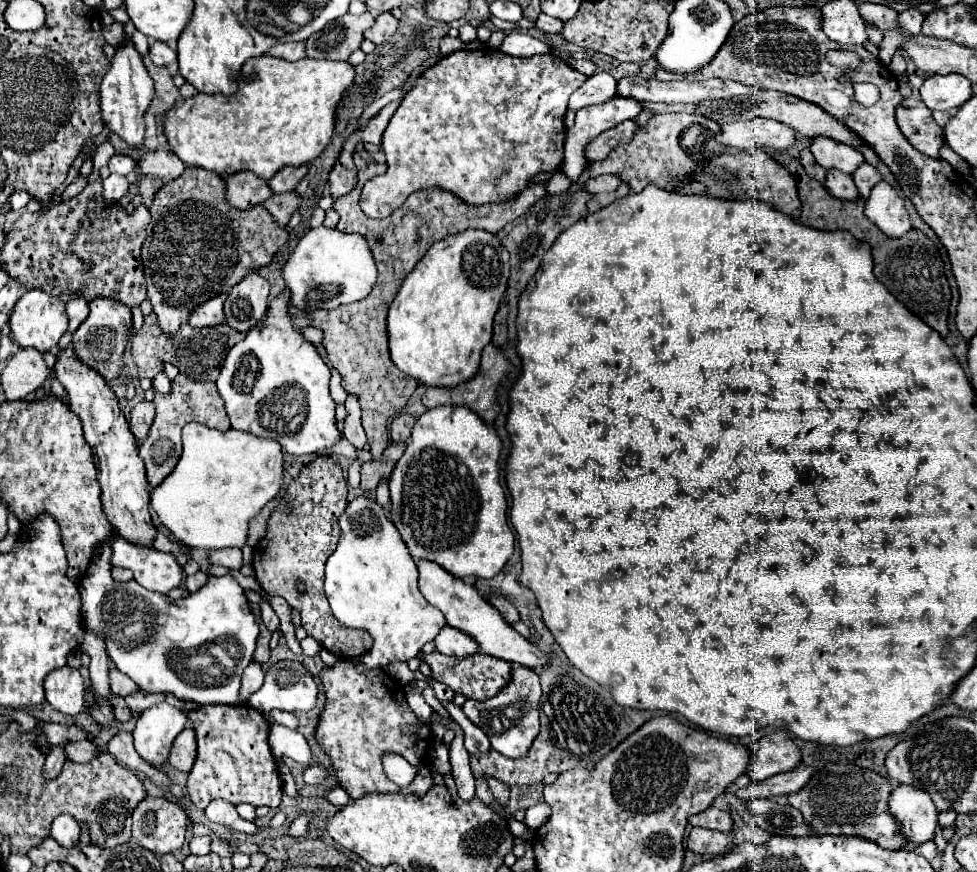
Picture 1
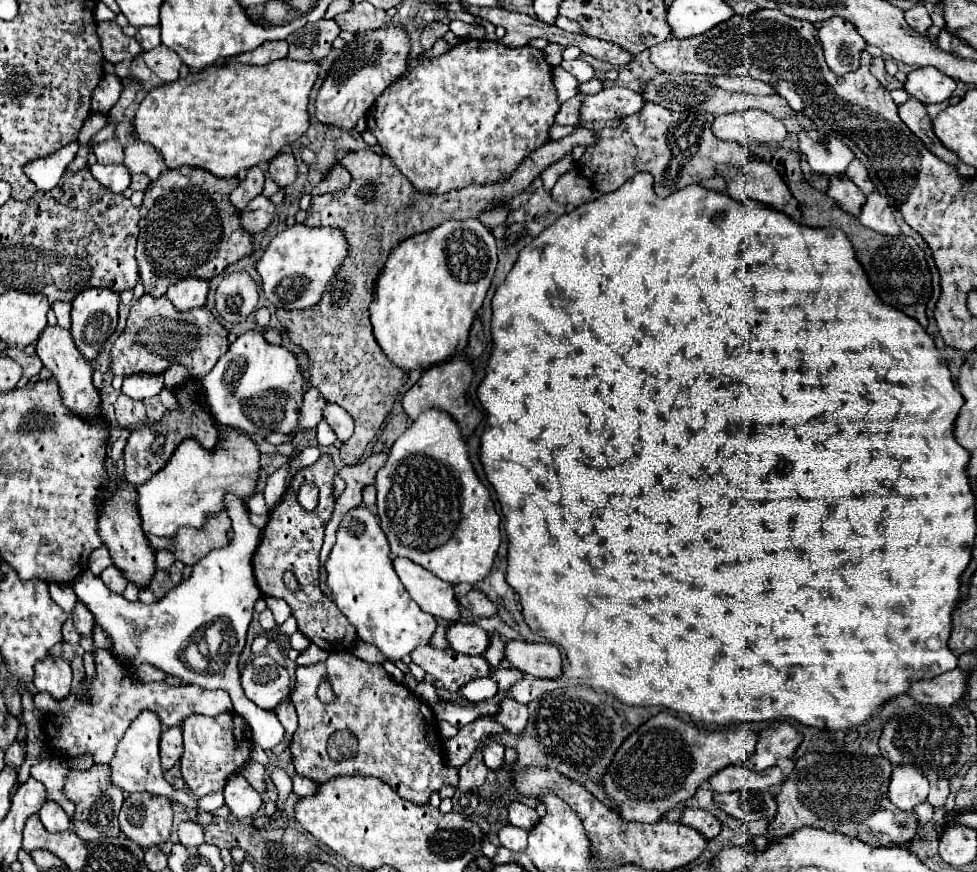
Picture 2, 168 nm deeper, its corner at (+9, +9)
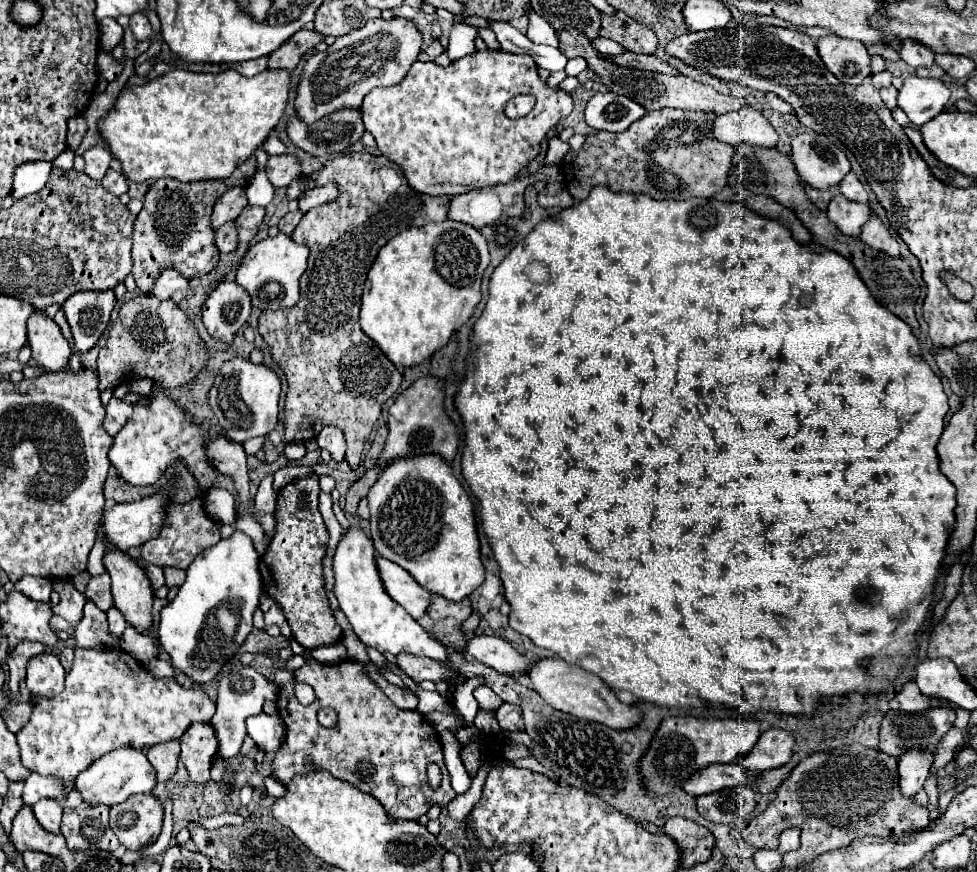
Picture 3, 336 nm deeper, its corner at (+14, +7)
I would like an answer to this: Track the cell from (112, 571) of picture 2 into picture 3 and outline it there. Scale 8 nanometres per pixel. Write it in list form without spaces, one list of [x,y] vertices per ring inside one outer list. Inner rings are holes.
[[[104,572],[100,576],[90,578],[86,590],[84,590],[86,600],[94,602],[100,610],[112,608],[112,594],[110,594],[110,574]]]

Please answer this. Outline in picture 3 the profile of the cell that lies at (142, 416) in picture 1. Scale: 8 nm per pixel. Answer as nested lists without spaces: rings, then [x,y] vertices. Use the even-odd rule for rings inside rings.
[[[112,396],[112,400],[106,406],[106,418],[104,418],[104,428],[110,436],[116,436],[120,428],[128,422],[128,416],[132,416],[132,404],[122,402],[120,398]]]

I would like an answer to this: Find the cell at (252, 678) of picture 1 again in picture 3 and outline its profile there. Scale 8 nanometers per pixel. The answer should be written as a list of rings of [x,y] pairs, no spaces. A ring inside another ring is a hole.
[[[74,648],[74,662],[66,674],[66,688],[54,698],[32,696],[34,710],[28,724],[18,732],[22,764],[40,776],[54,776],[64,784],[66,794],[74,788],[76,776],[100,756],[122,748],[148,748],[178,740],[192,724],[210,722],[216,706],[200,688],[182,688],[174,678],[154,678],[138,660],[120,648]]]

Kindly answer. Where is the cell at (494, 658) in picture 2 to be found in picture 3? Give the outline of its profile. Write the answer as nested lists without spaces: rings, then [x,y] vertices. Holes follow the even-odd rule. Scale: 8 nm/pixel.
[[[472,678],[472,680],[466,680],[464,684],[456,686],[456,692],[452,692],[452,700],[454,700],[454,706],[456,710],[464,716],[464,720],[468,722],[468,726],[474,724],[474,716],[478,712],[478,702],[474,700],[472,692],[482,686],[482,680],[480,678]]]

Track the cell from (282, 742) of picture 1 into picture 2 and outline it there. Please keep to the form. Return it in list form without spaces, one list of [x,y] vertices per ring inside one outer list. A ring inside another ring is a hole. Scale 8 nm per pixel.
[[[225,498],[225,502],[227,512],[233,518],[235,538],[229,542],[229,546],[213,550],[211,554],[201,558],[201,562],[193,566],[193,574],[177,584],[173,590],[169,590],[161,600],[151,604],[143,604],[141,600],[129,602],[123,594],[111,592],[105,582],[89,568],[77,576],[77,580],[73,582],[73,590],[95,616],[95,624],[105,630],[111,642],[109,652],[115,656],[115,660],[125,666],[151,664],[169,676],[181,678],[183,684],[195,684],[205,690],[227,690],[233,700],[233,710],[241,714],[245,722],[249,722],[253,742],[259,744],[263,750],[273,750],[285,740],[285,728],[273,711],[259,708],[245,696],[239,682],[241,674],[237,668],[239,654],[245,646],[245,634],[253,618],[253,606],[255,600],[261,596],[251,566],[253,550],[257,548],[261,530],[249,522],[249,512],[243,502],[237,502],[237,498]],[[195,638],[205,638],[207,644],[203,670],[193,664],[201,656]]]

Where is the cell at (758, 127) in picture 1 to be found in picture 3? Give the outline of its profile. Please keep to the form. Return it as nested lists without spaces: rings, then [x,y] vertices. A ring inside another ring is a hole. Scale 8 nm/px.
[[[742,106],[740,110],[716,116],[712,132],[718,140],[728,142],[732,146],[750,142],[756,146],[772,148],[778,142],[778,134],[772,124],[762,116],[762,112],[750,106]]]

